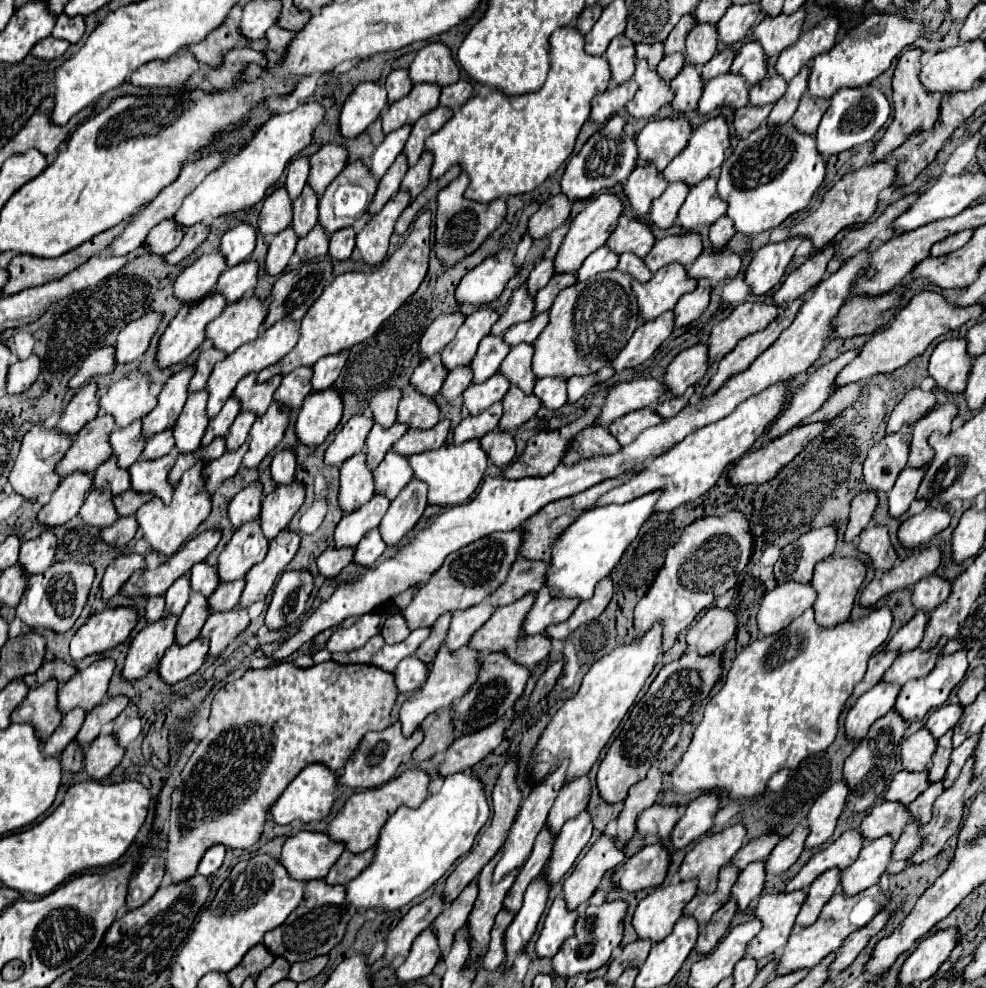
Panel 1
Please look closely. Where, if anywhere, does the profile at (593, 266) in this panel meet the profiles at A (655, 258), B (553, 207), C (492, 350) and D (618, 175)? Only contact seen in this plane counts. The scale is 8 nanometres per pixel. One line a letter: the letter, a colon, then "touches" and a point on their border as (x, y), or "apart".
A: apart
B: apart
C: apart
D: apart

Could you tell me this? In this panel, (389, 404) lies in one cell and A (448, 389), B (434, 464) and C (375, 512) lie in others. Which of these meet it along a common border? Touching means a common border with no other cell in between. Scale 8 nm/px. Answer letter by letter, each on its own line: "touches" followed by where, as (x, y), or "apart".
A: apart
B: apart
C: apart

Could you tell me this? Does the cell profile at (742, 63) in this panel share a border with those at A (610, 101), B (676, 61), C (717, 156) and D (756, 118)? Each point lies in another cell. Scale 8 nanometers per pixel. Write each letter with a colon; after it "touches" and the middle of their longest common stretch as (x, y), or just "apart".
A: apart
B: apart
C: apart
D: apart

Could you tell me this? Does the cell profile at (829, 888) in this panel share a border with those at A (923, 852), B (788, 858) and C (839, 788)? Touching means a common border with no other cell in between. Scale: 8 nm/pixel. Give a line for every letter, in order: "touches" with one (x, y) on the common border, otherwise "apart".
A: apart
B: apart
C: apart

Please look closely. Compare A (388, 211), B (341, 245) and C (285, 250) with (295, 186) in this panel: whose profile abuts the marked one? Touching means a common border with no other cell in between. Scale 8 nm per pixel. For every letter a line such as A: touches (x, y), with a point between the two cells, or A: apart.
A: apart
B: apart
C: apart

